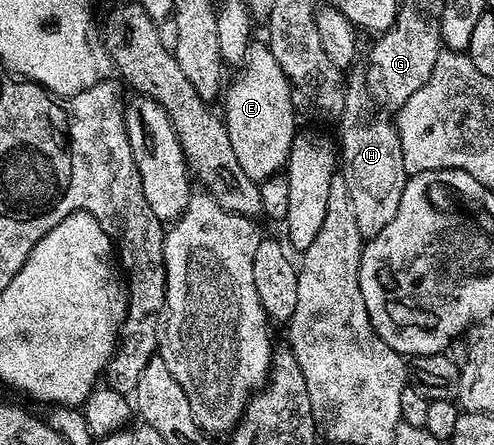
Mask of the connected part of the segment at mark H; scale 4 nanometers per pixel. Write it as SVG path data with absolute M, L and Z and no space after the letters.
M349 76L346 81L345 109L338 120L340 137L338 136L338 161L342 166L342 176L350 191L350 207L354 207L354 223L358 223L361 238L367 239L378 235L394 215L398 215L398 203L402 203L402 191L406 187L410 174L406 171L406 163L402 159L402 143L398 139L398 131L391 120L388 121L379 112L372 113L374 102L368 94L368 85L363 76Z

